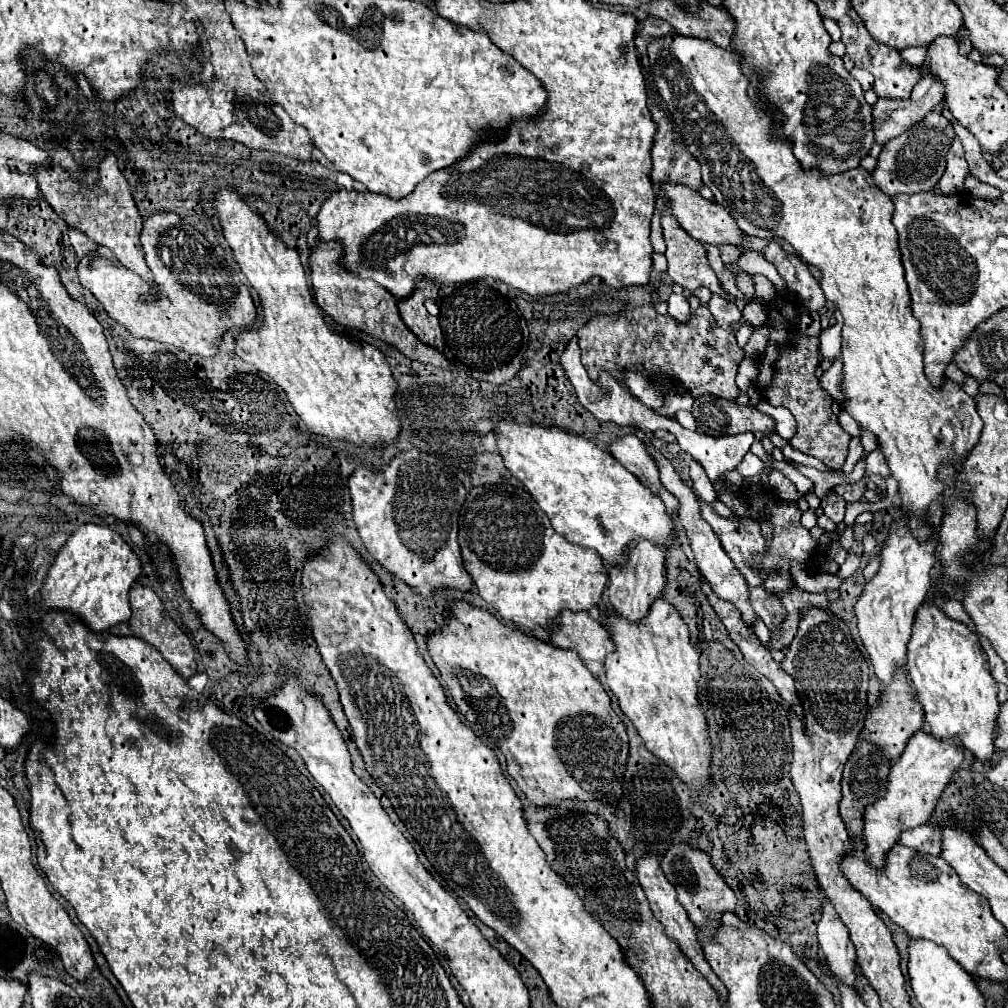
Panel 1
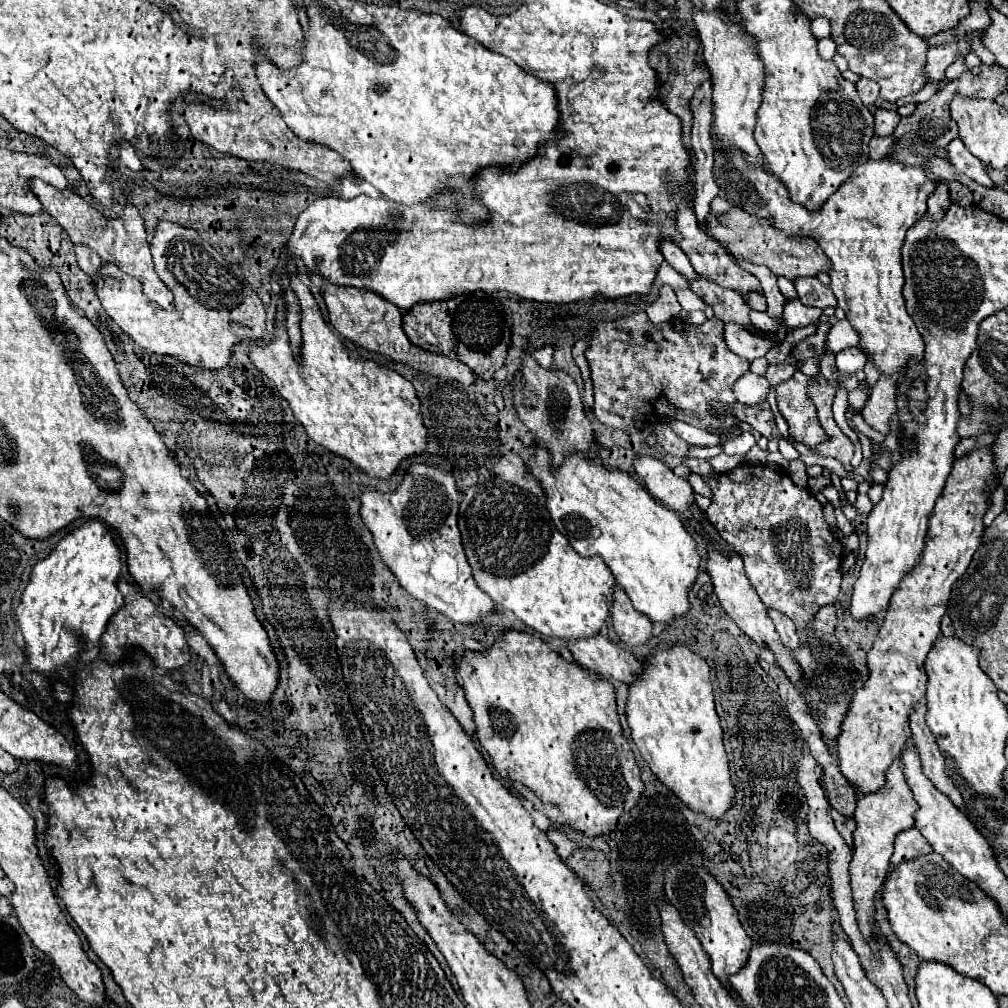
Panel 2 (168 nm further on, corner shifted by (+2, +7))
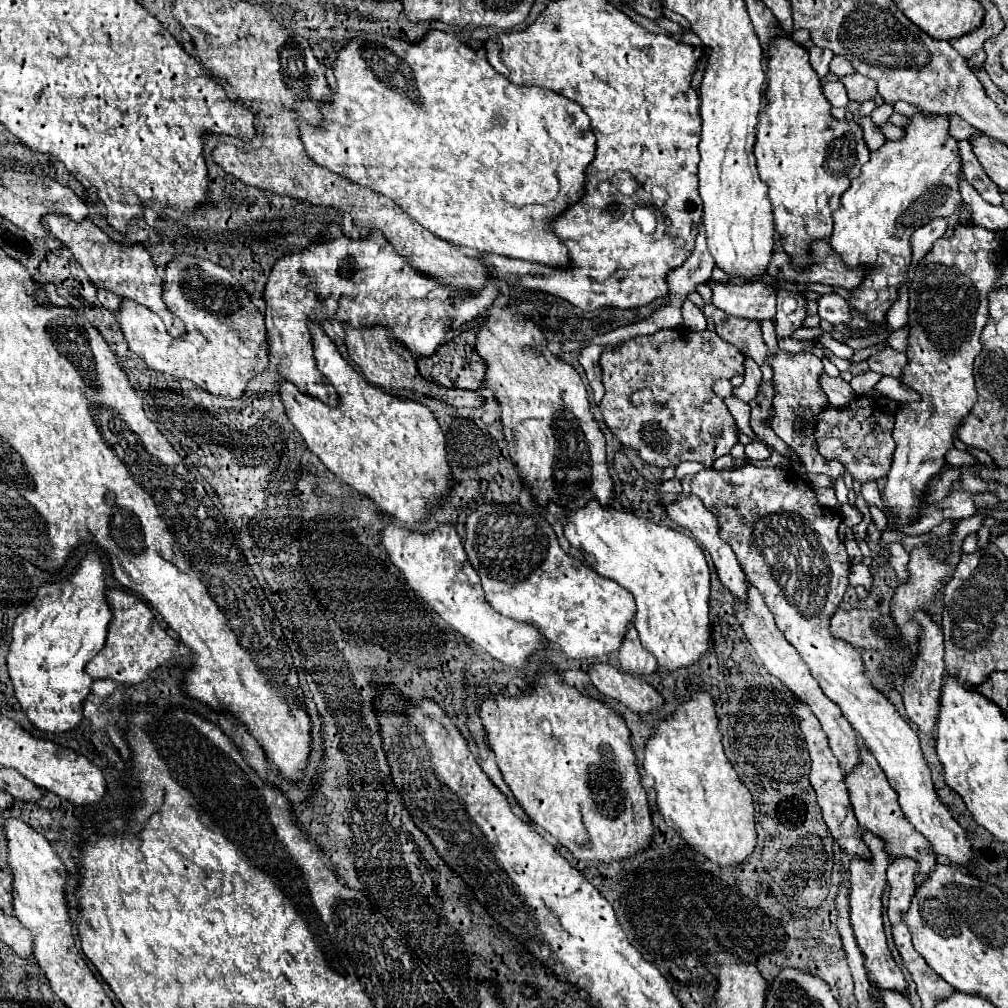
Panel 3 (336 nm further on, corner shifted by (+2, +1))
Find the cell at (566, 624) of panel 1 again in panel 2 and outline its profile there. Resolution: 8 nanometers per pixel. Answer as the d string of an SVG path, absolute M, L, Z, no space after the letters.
M601 634L589 640L569 640L567 648L571 650L573 658L589 672L601 678L619 680L627 686L643 670L643 664L629 650L625 652L619 650L613 642L605 640Z

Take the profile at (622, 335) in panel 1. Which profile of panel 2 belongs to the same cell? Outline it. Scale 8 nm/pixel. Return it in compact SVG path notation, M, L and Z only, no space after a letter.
M637 312L627 318L599 324L591 332L589 350L585 352L585 356L589 360L591 380L595 386L593 414L597 416L597 420L615 430L635 428L639 422L639 428L655 434L657 444L671 456L685 458L691 448L689 442L685 442L671 430L669 424L673 420L687 422L701 430L709 430L709 428L723 430L741 424L739 420L735 420L735 416L731 416L731 412L719 412L711 406L713 400L719 400L723 404L733 404L735 396L731 388L735 380L749 370L749 362L743 360L741 356L735 356L727 348L723 340L723 322L717 318L707 320L701 326L693 326L680 317L663 324L651 324L645 312Z

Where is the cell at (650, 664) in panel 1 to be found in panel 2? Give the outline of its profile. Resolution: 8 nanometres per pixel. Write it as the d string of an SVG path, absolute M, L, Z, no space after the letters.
M673 646L669 654L655 654L643 664L643 672L635 684L629 686L627 722L631 738L649 764L651 772L691 810L701 812L713 820L725 820L725 812L735 802L735 786L731 784L727 752L723 748L723 728L715 712L713 686L709 680L709 666L685 646Z

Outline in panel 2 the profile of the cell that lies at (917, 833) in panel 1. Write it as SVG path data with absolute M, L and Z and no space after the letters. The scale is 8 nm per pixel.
M917 828L905 830L895 838L895 852L891 856L891 868L899 866L901 862L915 860L917 856L929 854L931 850L933 850L931 844L921 836L921 832Z

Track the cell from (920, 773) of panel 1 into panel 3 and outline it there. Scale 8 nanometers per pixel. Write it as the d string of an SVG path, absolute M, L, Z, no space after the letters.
M869 830L863 832L863 842L869 846L871 858L861 858L861 856L853 856L851 858L851 866L849 866L849 884L851 884L851 894L849 894L849 906L851 906L851 926L857 938L857 944L865 956L865 966L869 970L869 980L885 990L899 990L905 992L907 982L903 978L901 968L895 964L889 948L887 948L887 940L885 940L885 932L883 932L883 920L881 920L881 896L883 890L887 886L885 880L885 870L889 866L889 854L885 850L885 840Z

